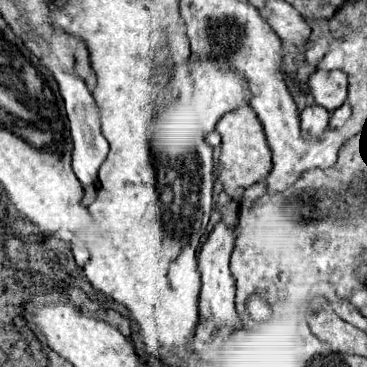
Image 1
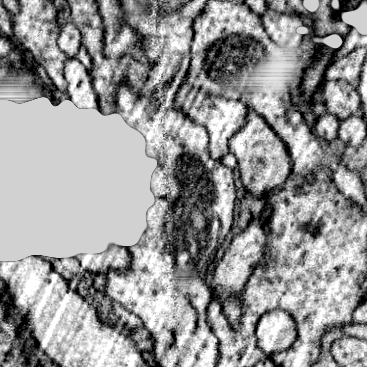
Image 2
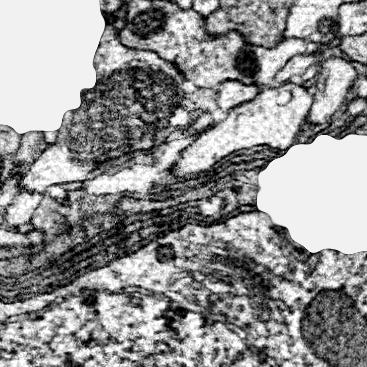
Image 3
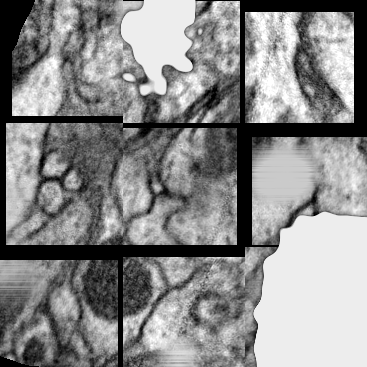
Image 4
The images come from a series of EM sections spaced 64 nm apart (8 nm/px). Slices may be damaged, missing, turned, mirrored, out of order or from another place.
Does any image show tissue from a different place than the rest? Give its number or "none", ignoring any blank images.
3

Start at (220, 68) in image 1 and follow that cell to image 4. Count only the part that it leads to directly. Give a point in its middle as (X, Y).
(146, 232)

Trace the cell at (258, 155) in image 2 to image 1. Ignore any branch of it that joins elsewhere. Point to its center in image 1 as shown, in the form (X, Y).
(245, 161)

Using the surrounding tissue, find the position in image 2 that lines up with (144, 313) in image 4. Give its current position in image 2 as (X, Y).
(196, 47)

